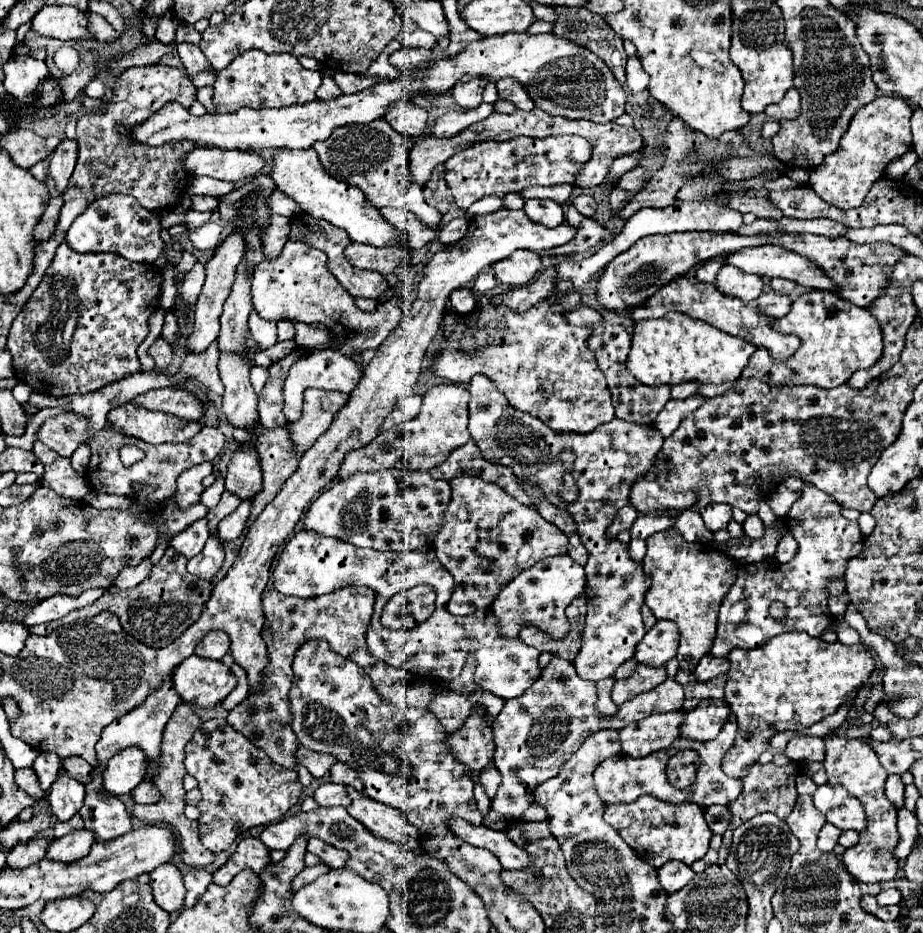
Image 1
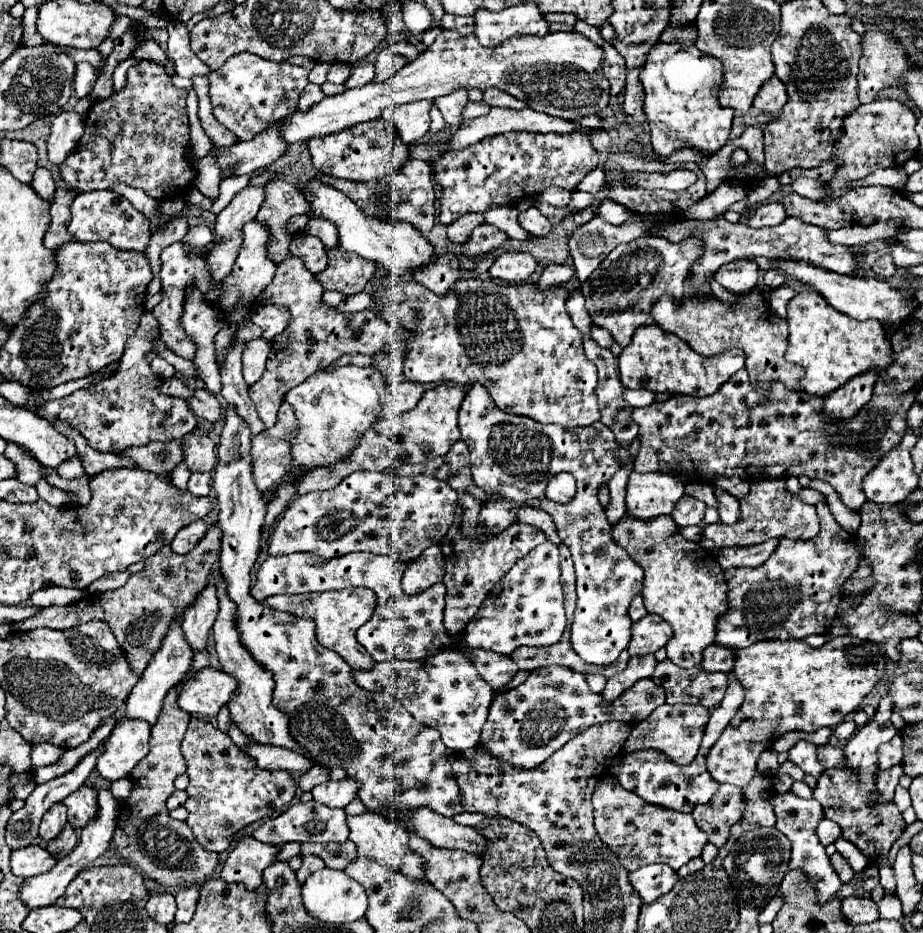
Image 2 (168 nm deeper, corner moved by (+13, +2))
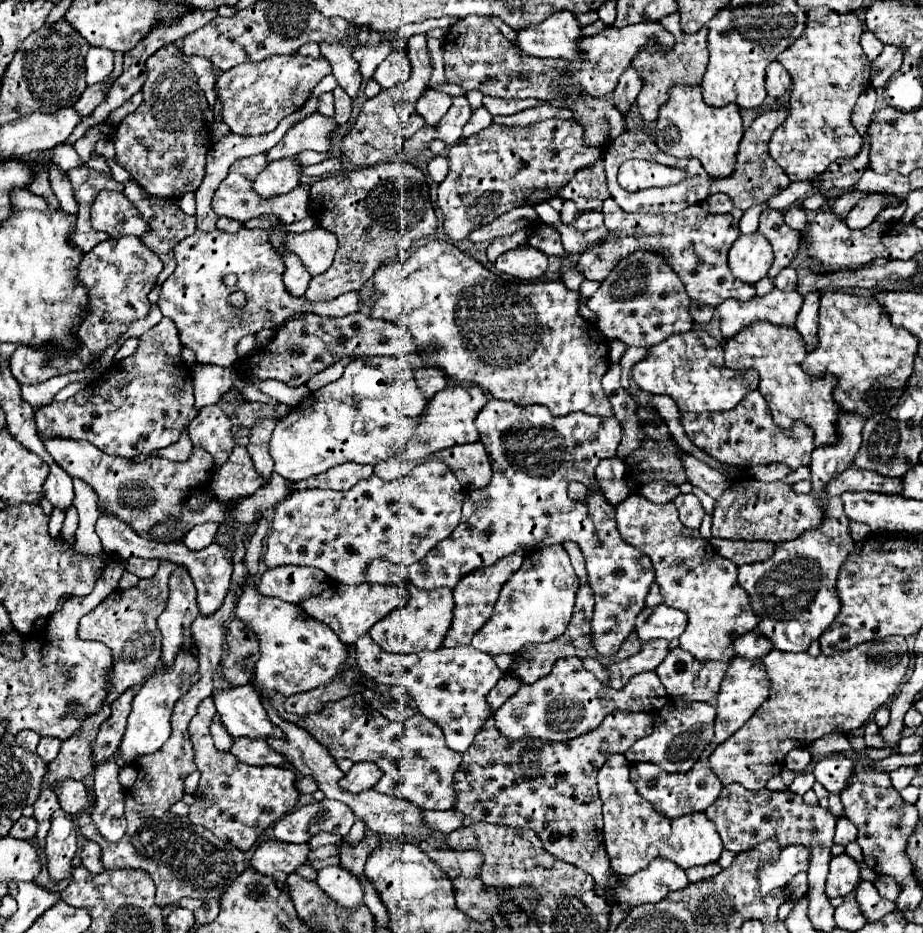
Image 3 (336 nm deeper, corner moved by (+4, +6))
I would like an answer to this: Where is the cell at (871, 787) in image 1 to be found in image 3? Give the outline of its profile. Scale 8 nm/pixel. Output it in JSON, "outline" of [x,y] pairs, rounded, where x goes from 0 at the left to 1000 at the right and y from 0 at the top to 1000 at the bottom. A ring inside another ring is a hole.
{"outline":[[[917,914],[901,919],[899,936],[895,942],[895,959],[899,964],[917,961],[919,957],[923,957],[927,953],[930,946],[932,946],[930,925],[923,919],[919,919]]]}

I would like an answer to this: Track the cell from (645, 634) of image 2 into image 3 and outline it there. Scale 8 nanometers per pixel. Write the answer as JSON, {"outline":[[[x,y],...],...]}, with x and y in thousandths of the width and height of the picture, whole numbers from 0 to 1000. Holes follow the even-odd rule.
{"outline":[[[713,648],[713,651],[700,651],[689,661],[689,678],[696,689],[709,687],[709,685],[735,685],[745,670],[743,657],[737,653]]]}

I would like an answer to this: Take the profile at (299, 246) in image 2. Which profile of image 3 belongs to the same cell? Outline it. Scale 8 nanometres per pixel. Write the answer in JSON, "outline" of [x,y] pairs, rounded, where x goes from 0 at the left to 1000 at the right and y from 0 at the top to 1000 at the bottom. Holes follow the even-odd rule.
{"outline":[[[349,243],[329,250],[314,250],[310,254],[310,269],[323,273],[338,295],[347,295],[360,284],[364,271],[364,254]]]}

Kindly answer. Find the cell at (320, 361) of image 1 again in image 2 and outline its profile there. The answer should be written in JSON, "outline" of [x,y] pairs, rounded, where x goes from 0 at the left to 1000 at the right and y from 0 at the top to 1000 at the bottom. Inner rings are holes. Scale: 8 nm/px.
{"outline":[[[372,391],[361,395],[348,395],[333,404],[326,413],[313,417],[307,426],[317,438],[324,451],[324,464],[315,473],[315,503],[324,498],[348,501],[356,498],[382,483],[395,460],[400,460],[413,441],[413,436],[424,428],[421,415],[417,413],[413,400],[402,393]]]}

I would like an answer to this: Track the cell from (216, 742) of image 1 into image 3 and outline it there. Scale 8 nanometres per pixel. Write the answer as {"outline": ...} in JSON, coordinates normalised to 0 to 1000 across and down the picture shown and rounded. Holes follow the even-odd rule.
{"outline":[[[223,747],[215,756],[215,764],[206,773],[206,790],[210,796],[210,818],[217,826],[217,839],[210,850],[210,863],[206,865],[206,880],[230,891],[243,904],[249,904],[262,912],[269,912],[277,899],[299,882],[306,874],[314,871],[323,861],[323,848],[319,844],[321,829],[314,822],[275,822],[260,818],[251,807],[238,807],[232,801],[228,788],[228,775],[234,766],[230,747]]]}

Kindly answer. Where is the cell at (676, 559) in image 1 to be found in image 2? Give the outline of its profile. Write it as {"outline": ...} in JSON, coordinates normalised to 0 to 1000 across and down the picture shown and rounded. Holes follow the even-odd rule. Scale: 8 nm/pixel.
{"outline":[[[677,552],[664,565],[664,578],[673,586],[677,586],[677,591],[699,612],[697,633],[694,633],[697,644],[699,644],[699,653],[703,657],[707,657],[707,659],[718,661],[729,672],[729,683],[720,691],[723,706],[729,708],[731,713],[738,713],[738,715],[753,715],[753,713],[757,713],[759,711],[762,696],[772,689],[777,659],[788,653],[788,625],[785,625],[781,606],[777,606],[775,595],[770,591],[764,591],[757,582],[738,578],[736,576],[736,569],[733,569],[733,563],[731,563],[729,554],[725,554],[725,552],[716,552],[716,554],[710,554],[710,556],[701,556],[701,558],[686,556],[686,554]]]}

